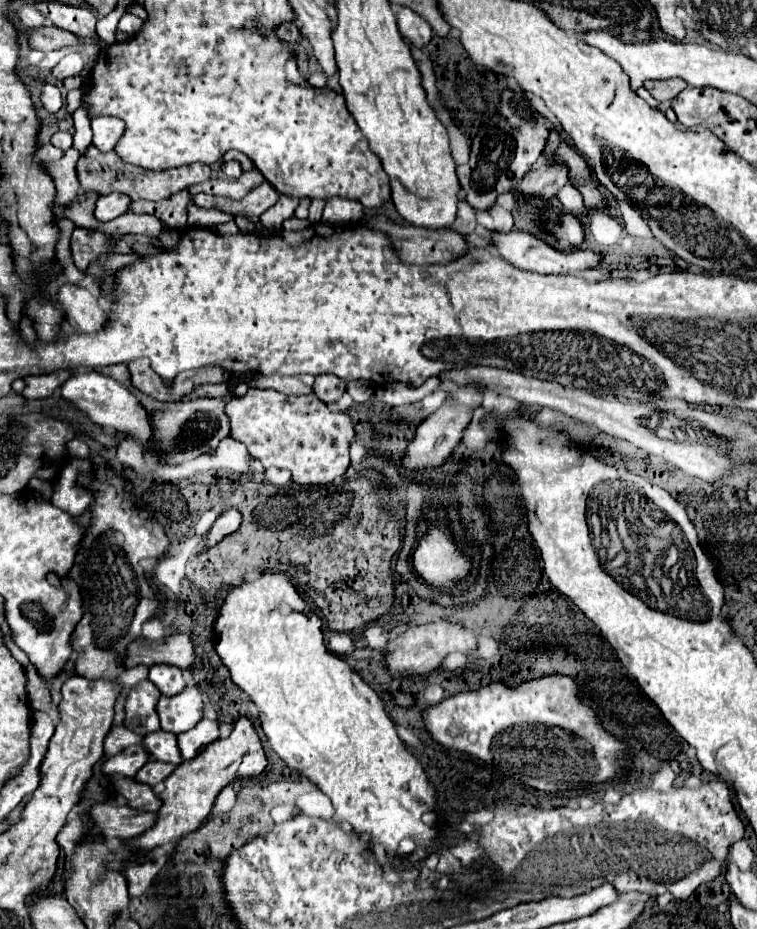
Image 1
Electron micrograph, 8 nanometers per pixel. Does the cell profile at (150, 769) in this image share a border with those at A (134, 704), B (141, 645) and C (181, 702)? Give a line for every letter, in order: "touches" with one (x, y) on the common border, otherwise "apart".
A: apart
B: apart
C: apart

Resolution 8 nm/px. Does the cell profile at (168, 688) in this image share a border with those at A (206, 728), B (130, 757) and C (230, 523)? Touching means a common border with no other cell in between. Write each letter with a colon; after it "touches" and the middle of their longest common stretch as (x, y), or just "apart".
A: apart
B: apart
C: apart

